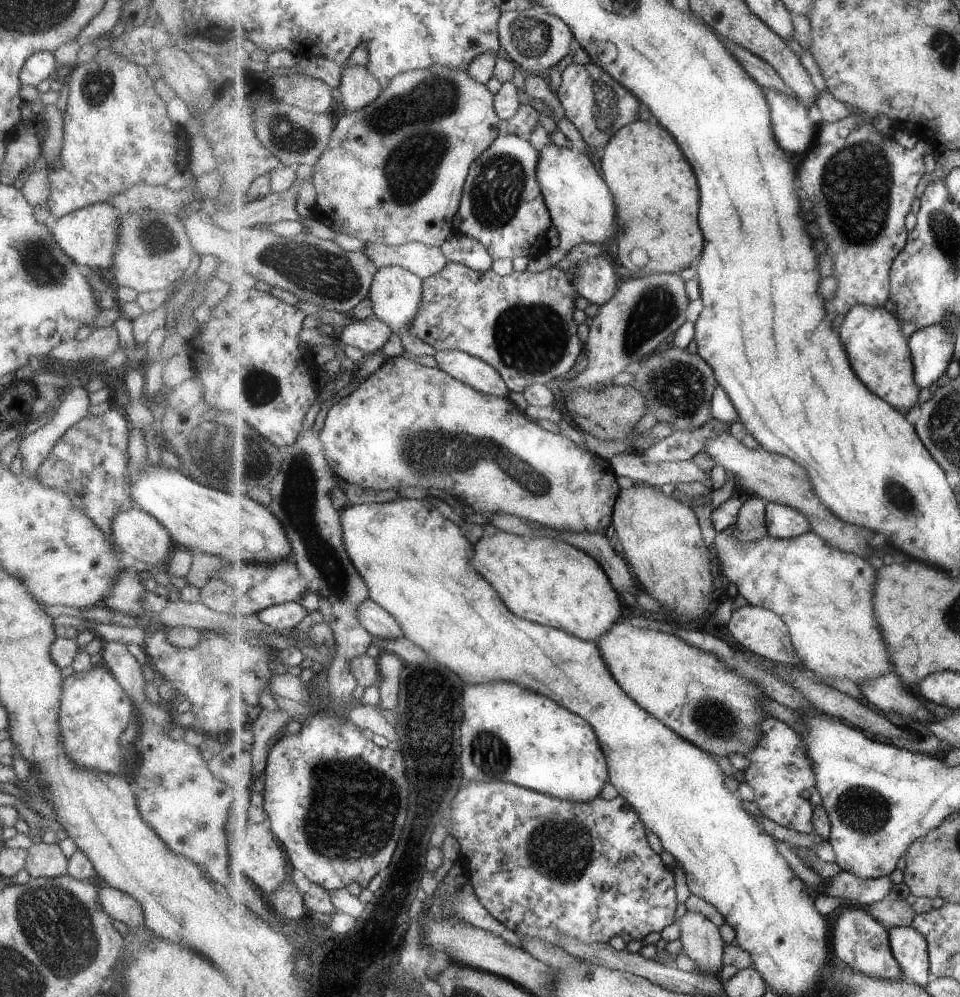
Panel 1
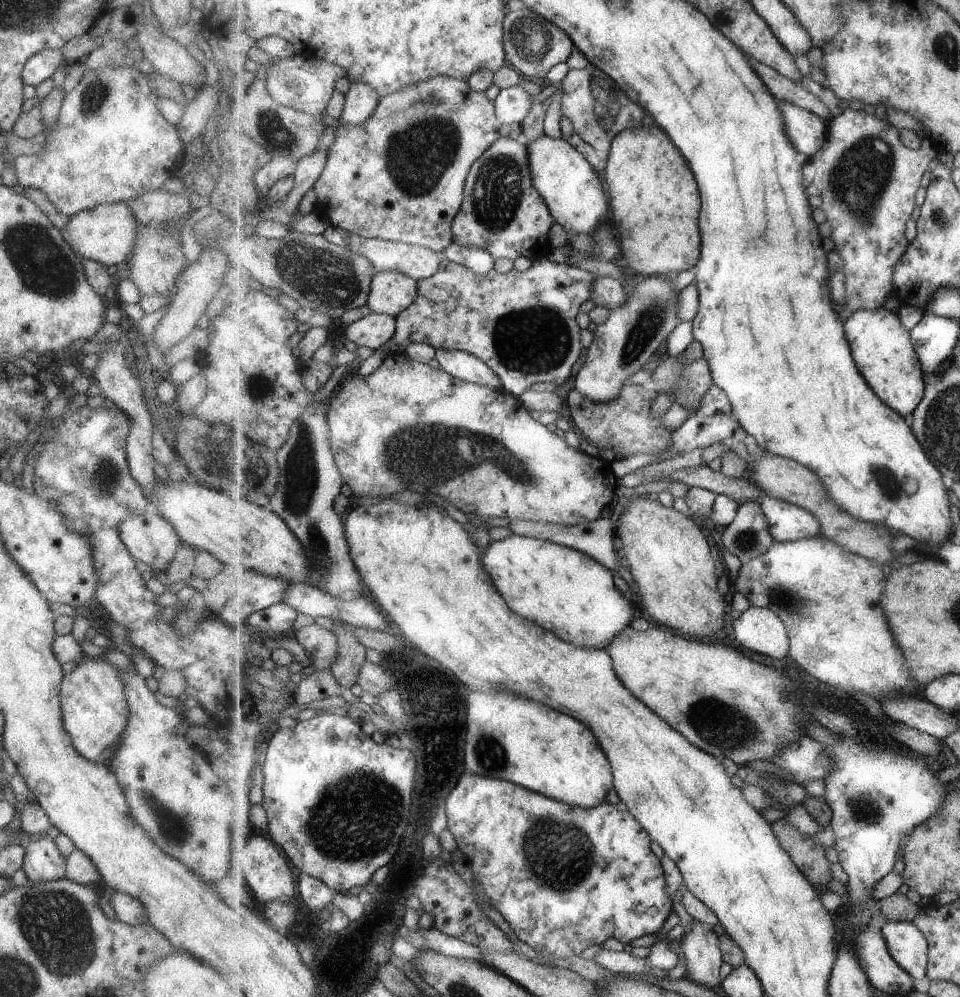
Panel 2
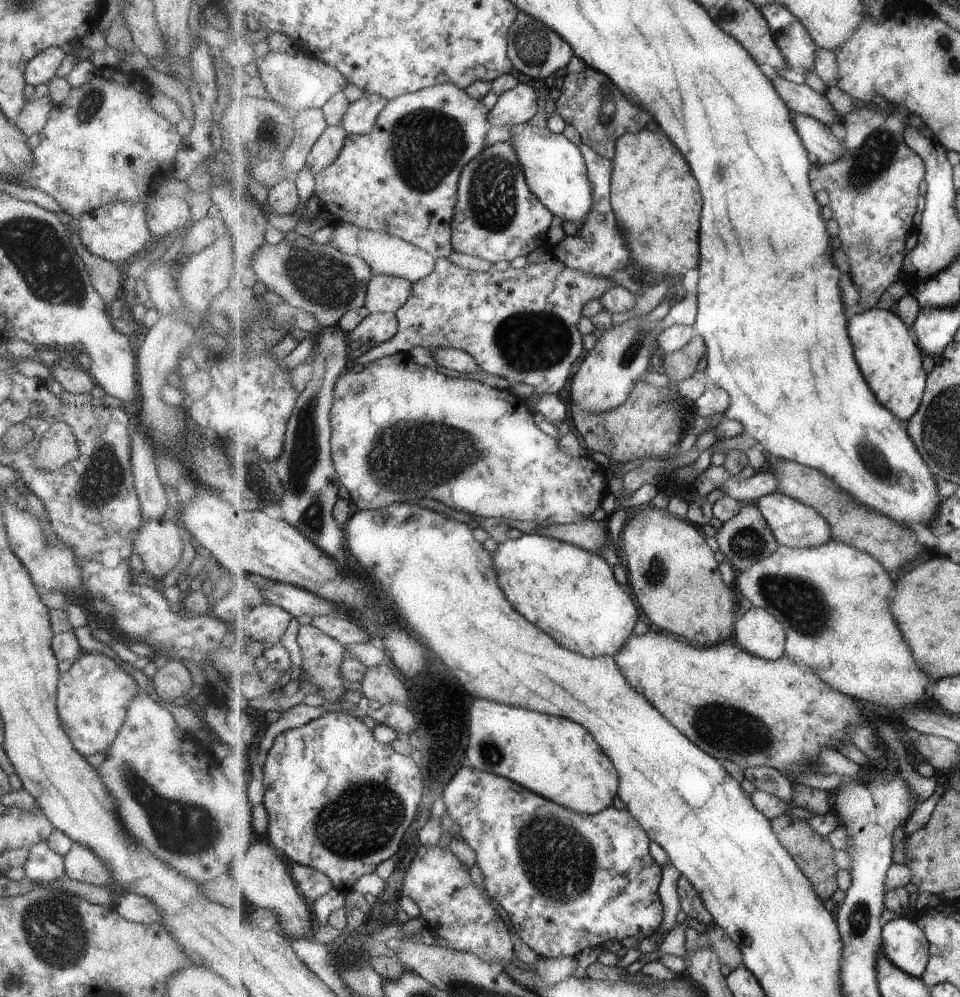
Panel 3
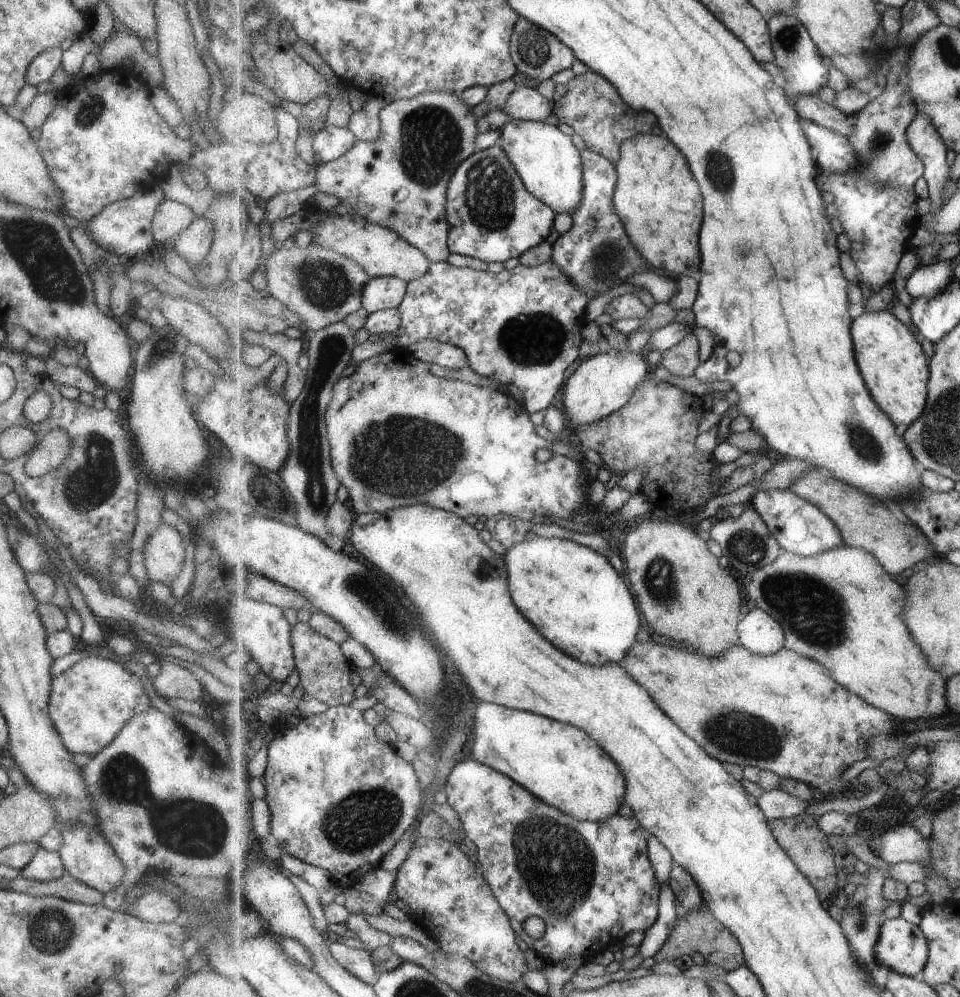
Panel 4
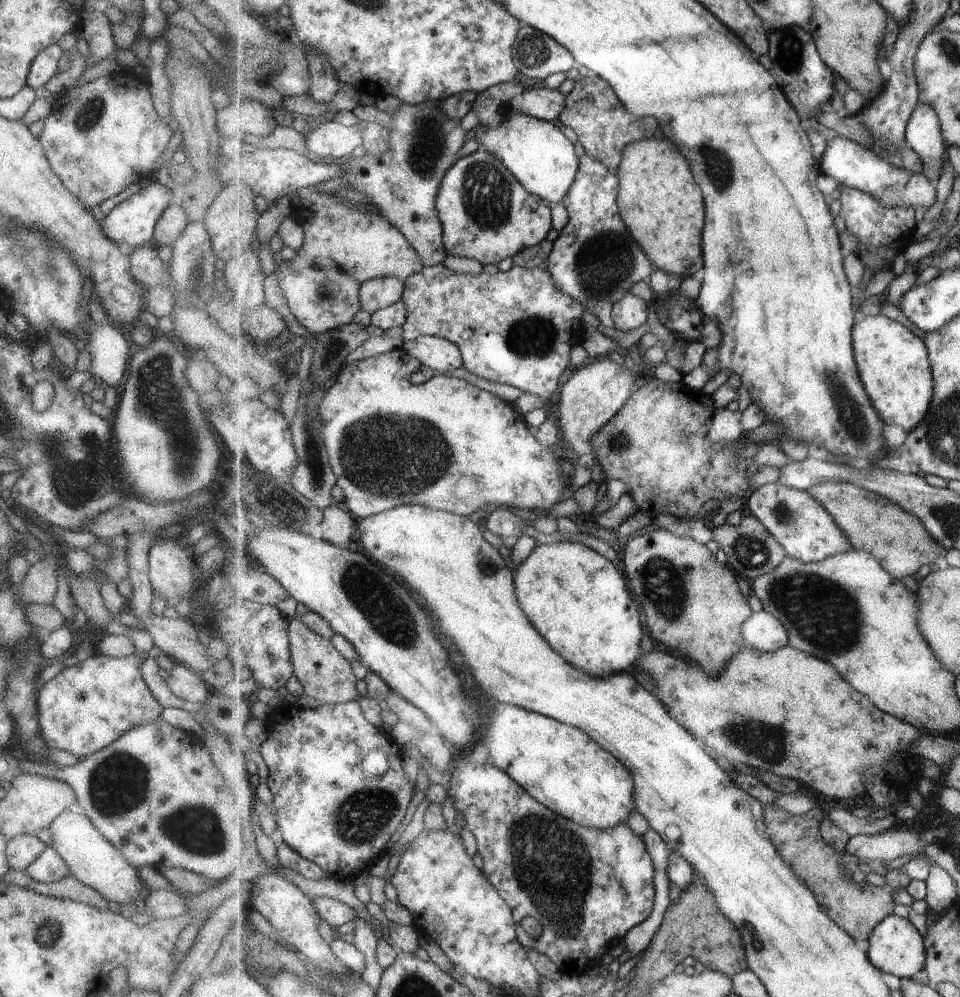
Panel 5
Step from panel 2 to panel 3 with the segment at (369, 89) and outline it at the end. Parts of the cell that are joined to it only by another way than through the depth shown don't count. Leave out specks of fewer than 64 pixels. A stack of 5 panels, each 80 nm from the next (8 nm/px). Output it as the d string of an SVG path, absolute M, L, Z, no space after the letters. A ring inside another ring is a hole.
M362 91L362 95L349 105L342 127L351 135L368 135L373 133L378 116L389 101L380 94Z

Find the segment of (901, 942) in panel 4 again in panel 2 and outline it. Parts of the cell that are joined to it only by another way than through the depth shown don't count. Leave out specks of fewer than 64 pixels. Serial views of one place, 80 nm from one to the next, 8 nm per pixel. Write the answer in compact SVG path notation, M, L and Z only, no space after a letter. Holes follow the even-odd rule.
M889 921L881 929L891 956L915 980L925 978L930 946L924 932L913 921Z

